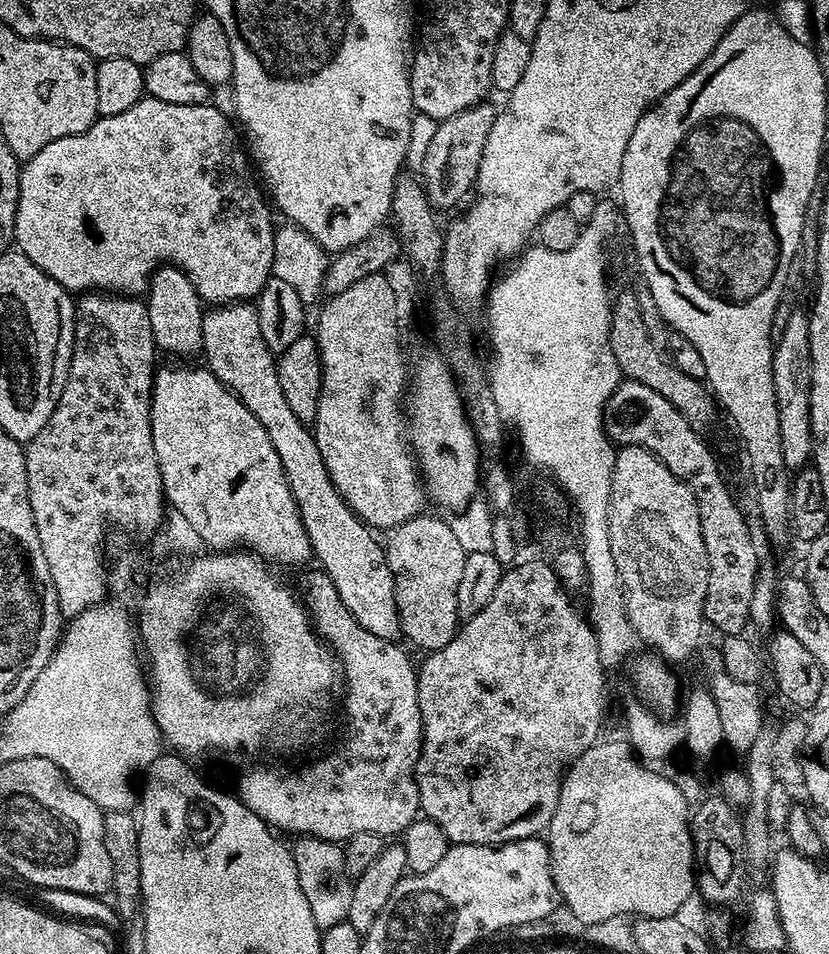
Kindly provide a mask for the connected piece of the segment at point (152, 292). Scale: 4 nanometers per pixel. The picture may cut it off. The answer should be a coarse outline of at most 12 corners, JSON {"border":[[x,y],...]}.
{"border":[[159,266],[145,304],[157,349],[202,350],[206,310],[183,269]]}

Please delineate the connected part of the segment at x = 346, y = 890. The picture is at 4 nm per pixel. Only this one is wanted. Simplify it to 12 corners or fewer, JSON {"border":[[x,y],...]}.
{"border":[[291,841],[298,886],[323,930],[347,920],[354,880],[343,847]]}

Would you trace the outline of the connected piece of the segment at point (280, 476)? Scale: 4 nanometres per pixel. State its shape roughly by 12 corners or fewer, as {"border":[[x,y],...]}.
{"border":[[157,367],[165,501],[209,549],[313,559],[270,434],[207,367]]}

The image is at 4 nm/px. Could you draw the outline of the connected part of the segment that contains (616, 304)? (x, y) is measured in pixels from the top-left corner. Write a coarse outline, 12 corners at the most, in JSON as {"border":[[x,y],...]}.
{"border":[[631,290],[612,300],[621,373],[658,390],[693,428],[718,405],[701,381],[653,349]]}

